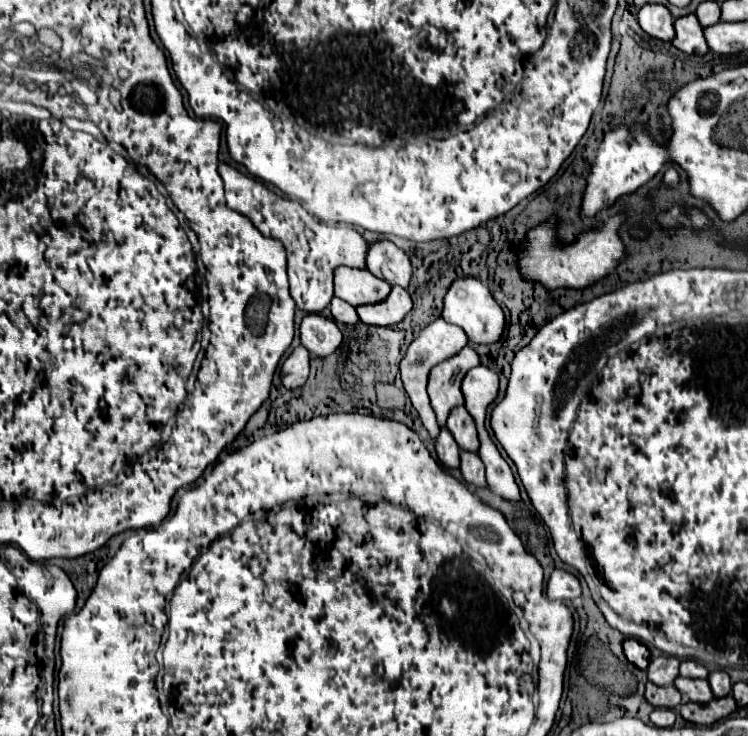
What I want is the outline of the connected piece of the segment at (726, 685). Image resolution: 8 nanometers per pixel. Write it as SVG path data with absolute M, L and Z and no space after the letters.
M724 670L710 672L708 682L710 682L710 688L712 688L712 692L714 692L716 698L728 696L732 692L732 680L730 680L730 676Z

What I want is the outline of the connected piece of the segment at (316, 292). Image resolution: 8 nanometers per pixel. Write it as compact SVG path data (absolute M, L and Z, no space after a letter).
M220 164L218 174L224 180L228 208L248 216L264 236L276 238L284 244L288 254L290 296L294 298L296 308L304 310L306 314L320 314L330 306L334 296L334 270L338 266L366 268L368 242L352 226L320 224L302 208L300 202L276 196L260 180L244 176L228 164Z

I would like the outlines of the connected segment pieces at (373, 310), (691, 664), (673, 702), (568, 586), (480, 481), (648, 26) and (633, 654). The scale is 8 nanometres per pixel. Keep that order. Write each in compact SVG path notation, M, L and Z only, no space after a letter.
M394 286L388 300L384 300L384 304L360 306L356 310L358 310L358 316L360 316L360 320L364 324L370 324L370 326L394 326L394 324L402 322L404 316L412 310L412 298L404 288Z
M682 660L680 662L680 676L684 676L684 678L706 678L708 670L698 660Z
M652 682L646 684L646 700L652 706L664 706L664 708L676 708L680 704L680 692L674 686L656 686Z
M554 570L548 580L546 594L550 600L570 600L572 602L580 596L580 582L574 574L566 570Z
M462 452L460 460L462 460L460 472L462 472L464 480L468 484L472 484L474 488L484 488L486 486L486 478L484 478L484 464L482 464L480 456L472 454L472 452Z
M644 4L638 8L640 28L658 40L672 40L674 36L674 18L662 4Z
M630 638L624 640L624 654L640 670L646 670L648 664L650 664L650 650L642 642L636 642L636 640L630 640Z

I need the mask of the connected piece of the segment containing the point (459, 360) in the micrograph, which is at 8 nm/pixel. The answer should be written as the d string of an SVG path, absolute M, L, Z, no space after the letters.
M466 346L462 352L452 356L452 360L446 360L444 364L438 364L430 372L428 396L430 396L430 404L436 412L436 418L438 418L440 426L446 426L448 414L456 406L464 404L464 398L462 398L462 392L460 392L462 378L466 376L466 372L470 368L474 368L478 364L480 364L478 354L470 346Z

